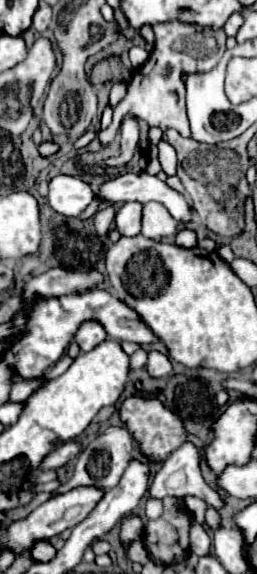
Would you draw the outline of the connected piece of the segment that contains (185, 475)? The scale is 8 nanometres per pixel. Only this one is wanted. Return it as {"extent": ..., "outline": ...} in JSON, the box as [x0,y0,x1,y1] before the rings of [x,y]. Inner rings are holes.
{"extent":[147,444,225,508],"outline":[[[181,444],[171,456],[161,464],[161,470],[155,474],[147,498],[165,498],[165,496],[197,496],[211,504],[213,508],[223,508],[225,500],[217,490],[207,486],[199,472],[199,454],[193,444]]]}

